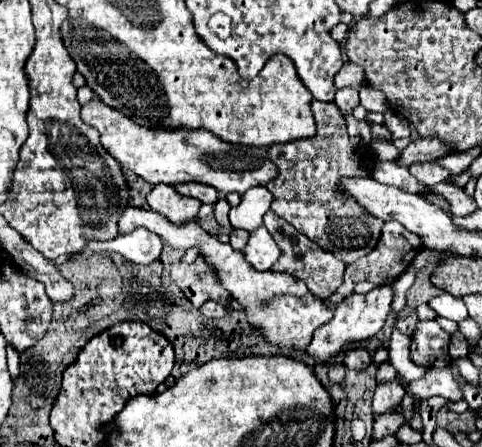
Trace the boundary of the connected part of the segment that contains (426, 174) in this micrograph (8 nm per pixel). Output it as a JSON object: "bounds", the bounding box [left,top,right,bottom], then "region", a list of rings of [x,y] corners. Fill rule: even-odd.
{"bounds":[408,162,450,186],"region":[[[434,162],[412,164],[408,170],[410,170],[410,174],[414,174],[414,178],[416,178],[420,184],[426,184],[426,186],[432,186],[432,184],[444,182],[444,180],[448,180],[448,176],[450,176],[448,170],[440,168],[440,166],[434,164]]]}

